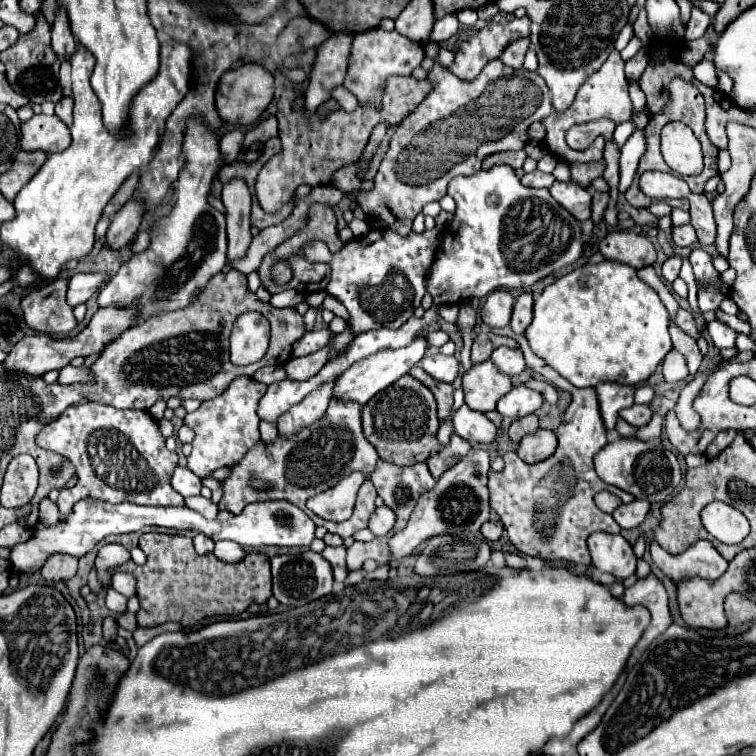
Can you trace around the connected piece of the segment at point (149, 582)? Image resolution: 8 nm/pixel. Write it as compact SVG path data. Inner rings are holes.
M143 534L139 548L147 556L145 566L137 566L133 560L117 568L117 572L129 572L137 578L137 596L141 610L137 622L141 628L161 626L165 622L177 622L193 628L205 618L215 616L239 616L253 602L265 604L271 598L271 568L269 558L263 554L247 554L239 564L225 564L213 554L199 556L191 538L171 534Z

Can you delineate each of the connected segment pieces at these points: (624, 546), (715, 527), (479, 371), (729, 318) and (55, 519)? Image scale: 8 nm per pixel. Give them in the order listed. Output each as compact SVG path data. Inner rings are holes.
M593 532L587 540L593 566L601 572L613 574L619 580L625 580L635 574L637 558L631 544L621 534Z
M711 502L703 508L701 520L705 530L723 544L739 544L749 534L747 518L723 502Z
M491 360L475 364L463 376L465 404L477 412L495 410L495 404L513 388L511 380L491 364Z
M721 309L717 310L717 317L719 321L728 324L737 333L743 333L750 337L752 329L748 322L741 321L736 315L726 314Z
M45 498L39 504L39 521L45 526L53 526L60 521L60 512L57 504L51 502L49 498Z

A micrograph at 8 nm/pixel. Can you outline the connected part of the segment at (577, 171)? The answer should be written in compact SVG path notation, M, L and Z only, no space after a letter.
M605 160L587 162L587 164L569 164L569 170L571 170L571 182L575 182L581 188L589 188L595 178L603 176Z

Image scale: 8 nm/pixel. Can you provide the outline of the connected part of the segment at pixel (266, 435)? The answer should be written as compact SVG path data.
M261 420L259 432L261 432L261 440L269 444L269 442L273 442L273 440L275 440L275 436L277 436L277 426L275 426L275 424L271 424L271 422Z

